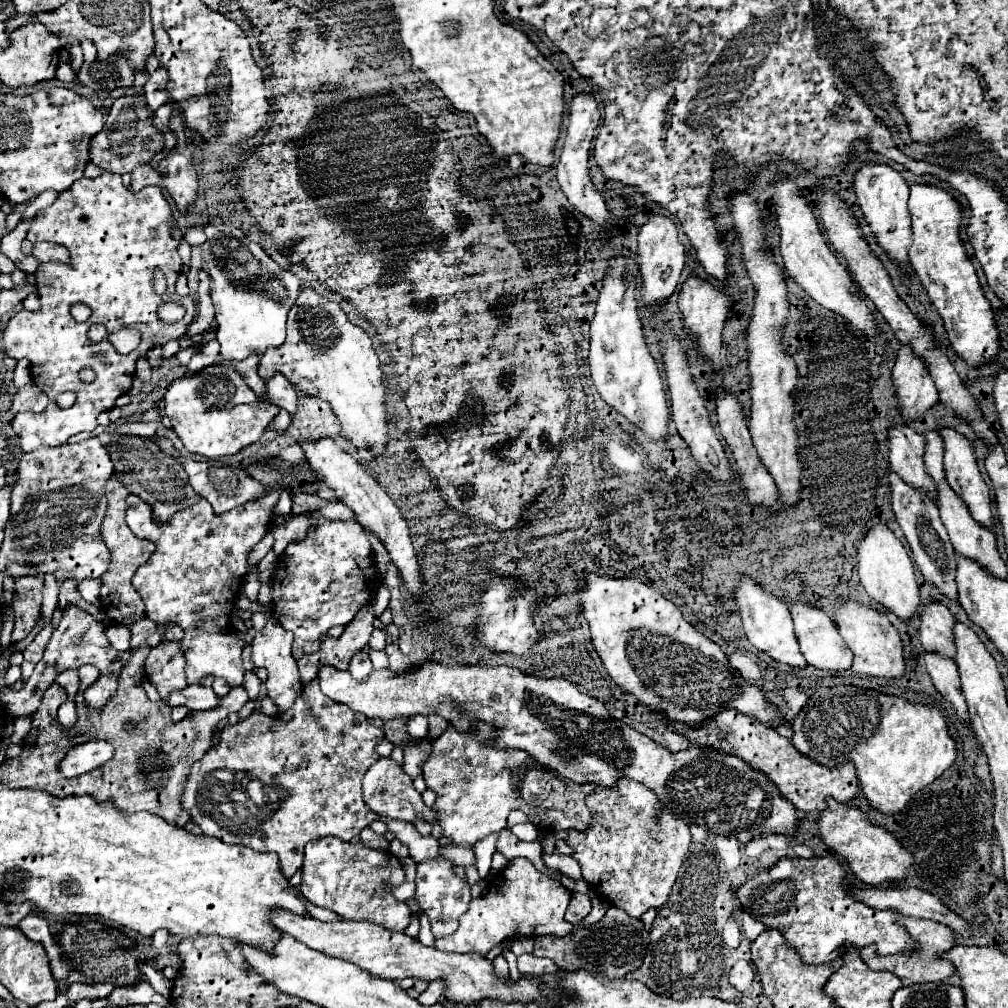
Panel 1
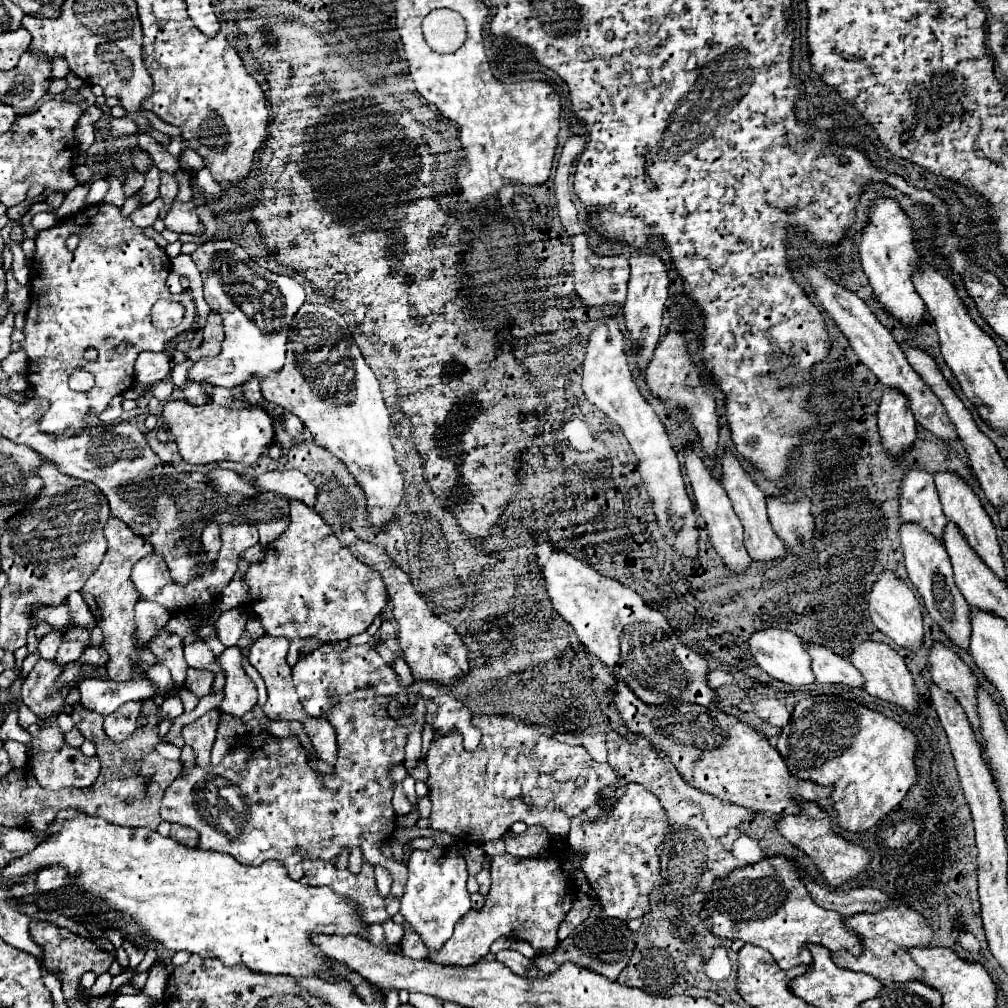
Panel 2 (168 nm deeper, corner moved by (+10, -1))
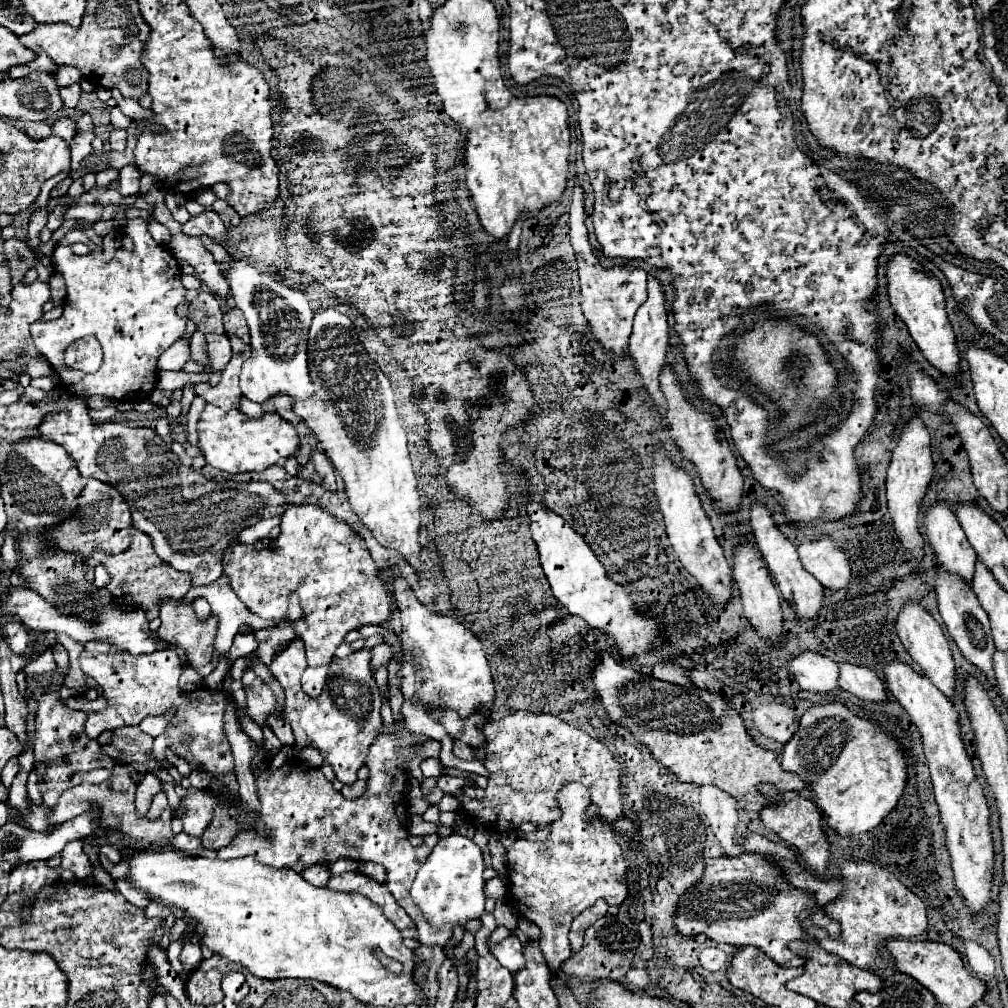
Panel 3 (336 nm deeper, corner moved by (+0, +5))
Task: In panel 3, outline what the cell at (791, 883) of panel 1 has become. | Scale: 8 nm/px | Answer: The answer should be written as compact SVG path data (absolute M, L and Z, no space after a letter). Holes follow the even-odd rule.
M740 854L734 858L706 858L700 882L690 886L676 904L674 928L680 936L692 938L704 934L722 944L754 946L776 964L790 968L804 964L802 958L788 950L788 942L804 940L808 936L802 930L802 924L798 924L798 914L804 908L812 912L812 922L816 926L826 928L834 938L840 936L840 926L822 912L814 896L790 888L778 868L770 868L762 856Z

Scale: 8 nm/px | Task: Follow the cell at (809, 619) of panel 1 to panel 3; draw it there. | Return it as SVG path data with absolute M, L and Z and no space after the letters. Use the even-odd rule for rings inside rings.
M840 664L840 688L864 702L886 702L888 694L882 680L870 670L854 664Z

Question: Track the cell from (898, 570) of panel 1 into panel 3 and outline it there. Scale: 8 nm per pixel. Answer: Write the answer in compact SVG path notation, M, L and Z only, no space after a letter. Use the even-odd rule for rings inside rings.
M908 602L904 606L904 610L900 612L898 620L896 620L896 632L900 642L904 644L906 652L912 656L912 660L922 668L924 676L950 700L954 702L956 696L956 666L954 666L954 658L952 652L948 648L948 640L942 632L942 628L938 626L938 622L932 618L932 614L928 614L920 604L916 602Z

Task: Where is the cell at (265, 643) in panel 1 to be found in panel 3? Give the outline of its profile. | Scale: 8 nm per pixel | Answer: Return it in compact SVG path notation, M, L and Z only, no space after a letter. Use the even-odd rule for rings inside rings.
M302 640L290 642L290 646L282 654L276 654L274 662L270 664L272 674L286 694L286 710L282 718L294 730L294 754L298 754L306 746L316 748L318 752L322 752L324 762L332 766L336 778L344 784L354 784L358 780L356 774L366 764L368 748L382 730L382 700L376 680L370 674L370 660L370 648L352 652L342 660L332 660L328 668L326 690L318 698L306 696L300 688L300 676L308 668Z

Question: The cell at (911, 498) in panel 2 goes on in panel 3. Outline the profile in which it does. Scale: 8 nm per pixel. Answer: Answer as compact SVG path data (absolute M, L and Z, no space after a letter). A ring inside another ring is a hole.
M946 502L932 504L924 516L926 540L938 556L938 566L972 584L976 552Z

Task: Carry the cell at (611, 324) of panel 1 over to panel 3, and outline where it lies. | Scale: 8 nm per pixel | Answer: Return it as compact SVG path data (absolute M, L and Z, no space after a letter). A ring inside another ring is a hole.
M654 452L654 486L656 486L656 498L660 502L660 510L664 514L668 540L678 554L682 566L696 578L698 586L708 594L710 602L722 610L728 600L732 598L732 568L728 566L724 552L714 536L712 524L708 516L702 510L702 504L694 492L692 478L686 470L674 466L664 452Z

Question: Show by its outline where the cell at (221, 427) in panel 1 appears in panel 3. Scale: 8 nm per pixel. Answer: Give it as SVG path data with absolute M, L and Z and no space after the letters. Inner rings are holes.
M212 404L206 406L204 418L198 424L198 440L206 462L228 474L264 472L266 468L278 464L280 460L296 456L300 448L296 428L278 414L264 412L262 418L252 420L240 410L224 412Z

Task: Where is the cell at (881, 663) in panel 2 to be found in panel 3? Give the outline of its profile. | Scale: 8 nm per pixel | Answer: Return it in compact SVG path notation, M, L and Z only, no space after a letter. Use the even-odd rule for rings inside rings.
M892 660L886 668L888 690L904 706L904 710L914 720L918 732L922 734L924 756L932 774L934 798L940 810L940 820L946 834L946 848L950 852L950 866L954 872L954 886L964 898L972 916L980 914L992 900L992 880L994 880L994 844L990 830L990 806L988 798L974 774L972 760L964 748L958 726L958 712L952 702L930 684L922 674L916 674L908 664Z

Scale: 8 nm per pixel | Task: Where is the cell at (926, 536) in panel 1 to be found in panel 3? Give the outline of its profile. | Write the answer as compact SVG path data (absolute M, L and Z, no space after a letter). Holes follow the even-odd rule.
M934 568L936 572L936 594L938 594L938 608L940 608L940 616L950 632L950 636L954 638L954 642L958 644L962 656L972 662L976 668L980 668L990 686L998 690L998 682L994 678L994 662L992 662L992 656L994 656L994 640L992 640L992 634L990 634L990 622L988 622L988 616L984 612L984 608L978 604L978 598L976 594L970 590L970 586L964 582L964 580L958 580L954 576L948 576L948 572L942 572L942 568Z

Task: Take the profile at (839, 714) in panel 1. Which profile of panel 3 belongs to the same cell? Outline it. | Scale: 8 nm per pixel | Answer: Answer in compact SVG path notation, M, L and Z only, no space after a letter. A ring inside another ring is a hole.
M838 702L814 706L802 716L798 732L784 746L780 764L808 784L826 824L840 836L876 828L896 806L906 784L906 758L900 744L878 724L854 716Z

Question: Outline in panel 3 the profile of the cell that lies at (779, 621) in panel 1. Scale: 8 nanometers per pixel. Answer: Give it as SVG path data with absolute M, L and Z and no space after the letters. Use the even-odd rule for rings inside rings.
M814 652L798 654L792 664L790 672L794 674L796 682L802 690L824 694L838 690L838 664L834 660L826 660L826 656L818 656Z

